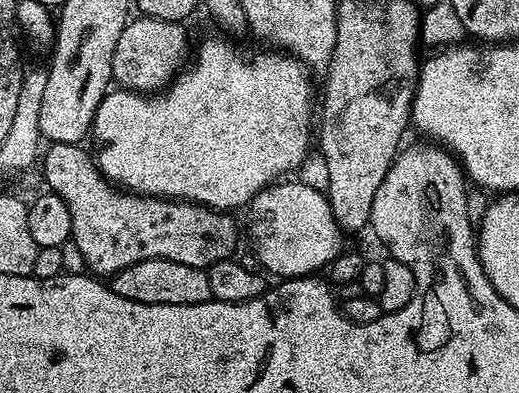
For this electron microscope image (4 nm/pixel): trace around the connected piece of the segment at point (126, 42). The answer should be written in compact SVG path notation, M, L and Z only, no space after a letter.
M154 16L131 18L116 43L112 59L113 82L125 90L156 93L163 90L187 62L188 41L183 24Z

